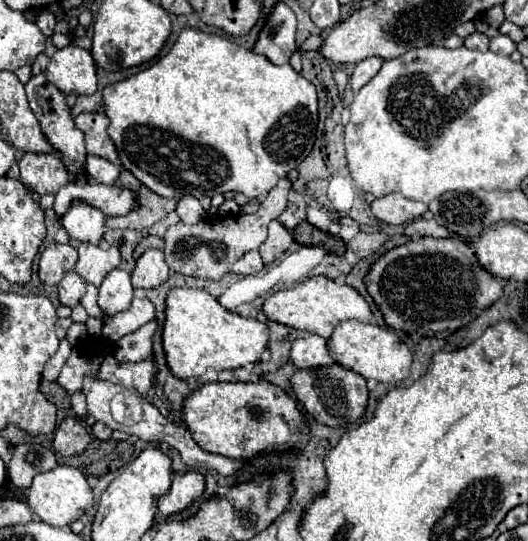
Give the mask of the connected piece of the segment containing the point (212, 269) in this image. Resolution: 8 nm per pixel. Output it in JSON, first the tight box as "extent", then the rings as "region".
{"extent":[164,178,292,280],"region":[[[282,178],[270,194],[262,200],[260,208],[256,214],[250,216],[216,216],[216,218],[206,218],[194,226],[188,226],[184,222],[178,222],[168,228],[164,236],[164,254],[166,254],[166,264],[170,270],[184,274],[184,276],[194,276],[194,278],[206,278],[206,280],[220,280],[224,274],[230,272],[232,264],[244,256],[250,250],[258,250],[260,244],[266,240],[266,228],[272,220],[276,220],[284,208],[288,206],[288,192],[292,190],[292,180]]]}

